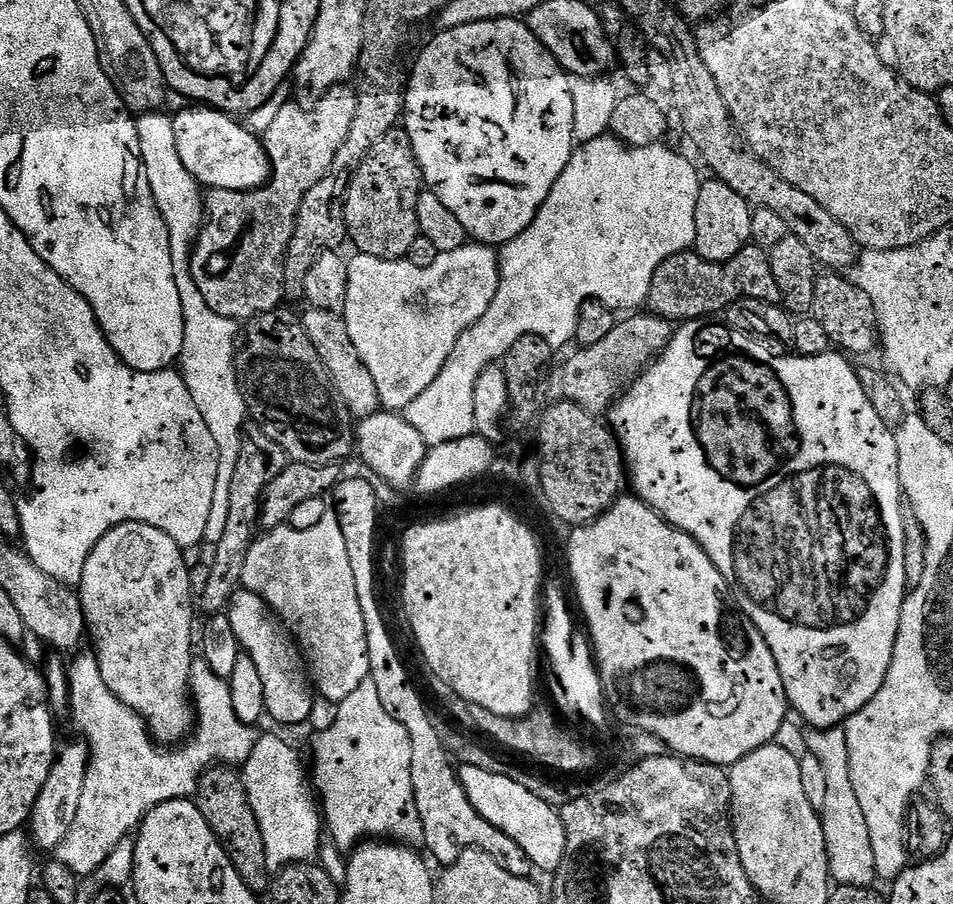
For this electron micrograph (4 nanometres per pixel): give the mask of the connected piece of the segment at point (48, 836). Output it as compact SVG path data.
M79 743L68 744L65 748L63 745L57 751L56 761L50 766L50 774L46 774L46 783L42 785L42 794L38 794L38 802L34 802L34 810L28 817L26 828L30 833L31 843L39 851L41 848L48 854L55 853L66 834L70 834L74 818L78 818L78 806L82 803L82 789L86 787L86 770L90 759L87 743Z

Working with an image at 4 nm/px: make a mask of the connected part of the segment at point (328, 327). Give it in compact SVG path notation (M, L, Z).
M309 307L307 311L308 313L303 313L302 316L306 334L310 338L310 342L314 342L326 370L332 376L336 392L350 410L350 414L357 421L362 421L367 416L373 416L375 412L381 411L378 386L374 386L374 377L370 374L370 370L366 370L358 350L354 350L354 346L350 342L350 334L346 330L343 315L313 307Z

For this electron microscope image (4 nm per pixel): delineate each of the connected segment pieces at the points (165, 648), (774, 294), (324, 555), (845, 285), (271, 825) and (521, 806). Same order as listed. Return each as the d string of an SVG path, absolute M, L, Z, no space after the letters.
M138 522L123 524L117 528L112 528L104 535L102 542L94 546L90 558L86 562L86 570L82 570L82 582L78 586L80 605L84 611L84 622L87 635L92 636L91 647L98 666L102 670L102 678L106 681L106 686L110 686L110 694L114 694L130 710L134 710L148 724L148 731L152 733L153 740L164 746L176 746L189 739L194 732L194 700L190 695L190 685L192 682L192 604L194 608L194 592L192 596L192 576L188 573L188 564L184 561L185 549L176 545L174 538L162 530L154 530L154 526L146 526Z
M749 246L724 264L706 262L694 250L679 252L658 270L650 282L646 308L651 315L673 322L700 322L723 314L739 300L761 300L767 304L780 304L778 282L774 282L774 270L770 270L770 258L763 248Z
M329 510L326 518L322 518L322 522L317 522L310 530L294 530L285 526L273 528L267 534L261 535L253 542L246 554L246 566L242 570L242 585L247 591L262 597L276 613L280 623L292 633L292 639L300 645L300 651L310 669L310 679L319 695L321 692L326 699L339 702L350 698L350 694L354 694L354 690L358 690L358 686L362 686L362 682L369 679L370 658L366 642L366 622L362 618L362 606L358 606L358 590L354 586L354 570L350 570L350 554L346 554L346 538L342 538L342 526L338 526L335 511Z
M832 270L817 275L811 316L818 322L822 322L826 334L834 337L837 349L843 350L853 357L864 356L867 352L877 351L880 338L880 327L876 321L874 302L870 302L870 298L866 298L864 291L849 277L847 280L844 276L847 275L837 274Z
M261 735L256 741L256 749L254 754L250 754L250 758L242 766L242 775L244 778L244 785L246 786L246 794L250 798L250 806L254 810L254 818L258 818L258 830L262 830L262 842L266 846L266 858L268 859L269 869L279 870L288 868L291 864L306 864L315 861L320 855L320 848L322 845L322 812L318 807L317 797L314 795L313 785L310 783L309 773L306 771L306 764L300 761L300 756L283 740L280 736L264 736Z
M460 764L458 771L462 790L466 790L466 798L470 798L470 806L474 806L474 810L478 810L490 826L498 826L506 838L514 838L514 842L526 850L526 858L530 858L533 869L559 873L566 854L566 830L559 811L553 805L542 802L538 794L530 794L526 786L518 786L518 782L503 771L492 772L491 767L479 768L469 764Z

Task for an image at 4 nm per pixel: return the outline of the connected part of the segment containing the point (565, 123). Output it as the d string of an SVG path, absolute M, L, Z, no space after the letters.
M520 18L474 22L470 26L445 28L435 34L437 36L421 50L416 65L413 68L411 65L410 75L406 80L402 126L410 134L410 142L414 146L420 175L427 191L433 192L454 213L454 218L458 218L458 222L466 226L468 235L473 241L489 246L503 246L518 238L518 234L522 234L522 230L526 230L526 226L534 222L542 202L550 198L550 190L554 190L554 182L562 178L562 170L566 170L572 153L577 147L574 134L574 98L570 98L570 76L546 51L542 42L538 42L536 35Z

